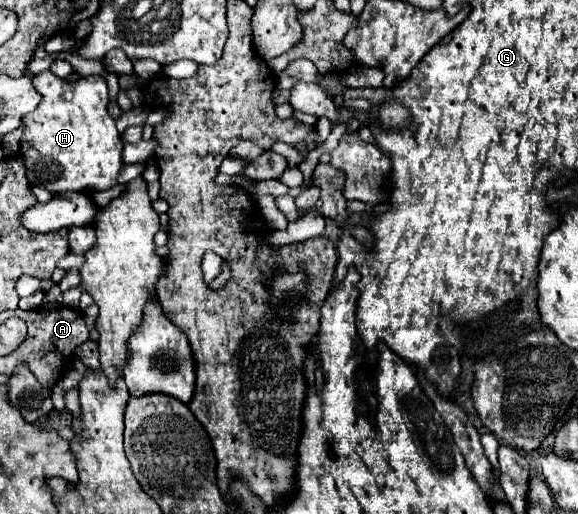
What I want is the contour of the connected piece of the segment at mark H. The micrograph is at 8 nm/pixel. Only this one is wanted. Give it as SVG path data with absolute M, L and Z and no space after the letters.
M49 70L47 72L41 72L37 76L33 76L33 86L41 92L43 100L39 102L39 106L31 112L31 114L25 114L23 116L23 124L25 124L25 132L23 132L23 138L21 138L21 152L27 156L25 160L25 166L27 166L27 178L33 186L41 186L53 194L63 194L63 192L87 192L87 190L107 190L111 186L117 184L117 178L121 174L121 168L125 166L123 164L123 142L121 142L121 136L115 128L115 120L113 116L107 112L107 104L109 104L109 96L107 96L107 84L105 84L105 78L103 76L85 76L85 78L79 78L77 82L73 84L67 84L63 78L57 78L53 76Z

